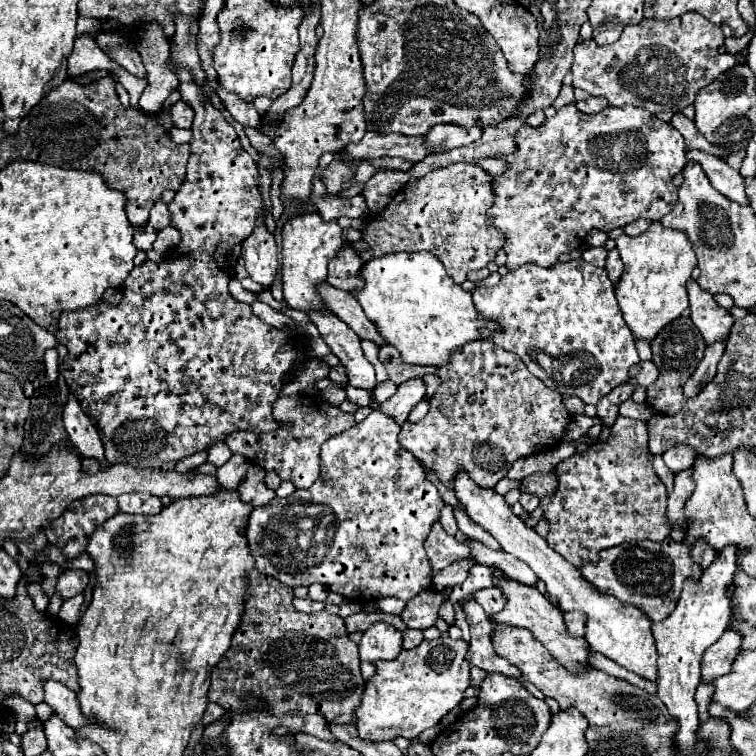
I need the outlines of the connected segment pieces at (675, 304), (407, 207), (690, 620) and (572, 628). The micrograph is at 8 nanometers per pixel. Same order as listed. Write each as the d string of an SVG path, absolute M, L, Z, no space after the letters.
M661 223L649 225L649 229L637 237L621 235L615 243L625 265L621 281L615 289L623 319L635 337L651 341L667 323L677 319L689 307L685 285L697 265L697 257L683 231L667 229Z
M457 163L449 165L437 171L427 173L421 179L409 181L399 193L395 193L385 207L383 215L367 215L365 227L361 229L363 241L369 243L367 253L359 253L359 257L367 263L373 257L383 257L393 251L431 251L437 259L443 261L449 277L455 279L455 283L463 283L467 279L467 273L473 269L487 267L497 251L505 245L505 235L499 229L487 227L485 213L493 205L493 189L489 189L489 173L473 163Z
M725 549L719 553L717 559L703 571L701 579L693 583L691 579L685 581L681 599L675 611L661 623L653 623L653 637L659 651L659 679L657 679L657 695L667 705L669 713L679 721L679 733L675 735L675 747L683 755L693 755L697 743L697 727L699 727L699 711L695 703L695 687L701 681L701 657L707 647L717 641L731 621L729 599L727 599L727 585L733 581L737 571L737 551Z
M581 611L565 613L565 623L567 623L569 635L573 635L573 637L583 637L585 635L585 623L587 623L585 613L581 613Z

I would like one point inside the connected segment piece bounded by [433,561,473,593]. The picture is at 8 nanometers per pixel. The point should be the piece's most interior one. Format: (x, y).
(457, 573)

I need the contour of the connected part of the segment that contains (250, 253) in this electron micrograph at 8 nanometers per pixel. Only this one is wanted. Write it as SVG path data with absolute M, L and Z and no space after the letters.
M261 225L255 227L243 245L243 265L249 271L249 277L263 287L271 287L279 273L277 243L275 237Z

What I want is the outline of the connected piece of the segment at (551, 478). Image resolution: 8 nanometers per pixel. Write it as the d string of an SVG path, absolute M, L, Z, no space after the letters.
M555 471L551 473L535 473L535 475L527 475L521 479L521 485L519 489L523 493L531 493L535 497L547 497L547 495L553 495L553 489L557 487L557 477L555 477Z

